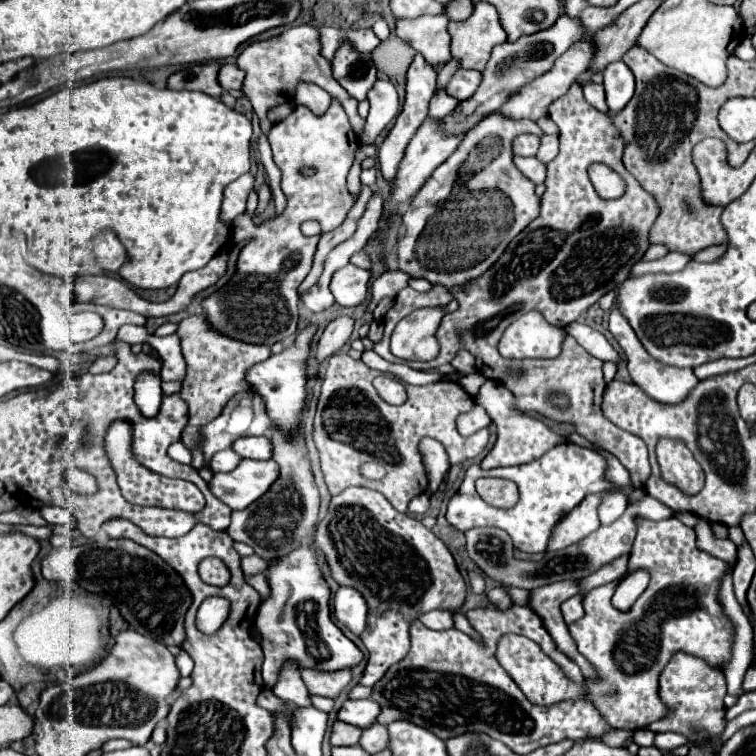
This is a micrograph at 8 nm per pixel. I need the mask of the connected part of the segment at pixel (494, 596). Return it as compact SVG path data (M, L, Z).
M494 587L492 591L488 591L488 599L492 605L496 605L498 609L510 609L514 603L512 603L512 597L508 595L508 591L504 587Z

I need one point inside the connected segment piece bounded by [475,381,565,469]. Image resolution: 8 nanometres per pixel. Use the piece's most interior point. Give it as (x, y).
(520, 439)

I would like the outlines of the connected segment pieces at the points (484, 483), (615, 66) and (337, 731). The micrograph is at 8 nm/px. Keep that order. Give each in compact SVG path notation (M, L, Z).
M478 479L478 495L494 507L514 507L518 501L518 487L508 479Z
M624 61L610 63L602 73L610 113L618 113L634 95L634 75L628 65L624 65Z
M336 721L332 727L330 741L332 741L332 745L358 745L360 733L362 733L360 727L348 725L344 721Z

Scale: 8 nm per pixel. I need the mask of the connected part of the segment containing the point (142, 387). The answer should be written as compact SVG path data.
M142 373L134 385L136 389L136 405L140 407L144 417L156 417L160 411L162 401L162 389L160 389L160 377L152 373Z

